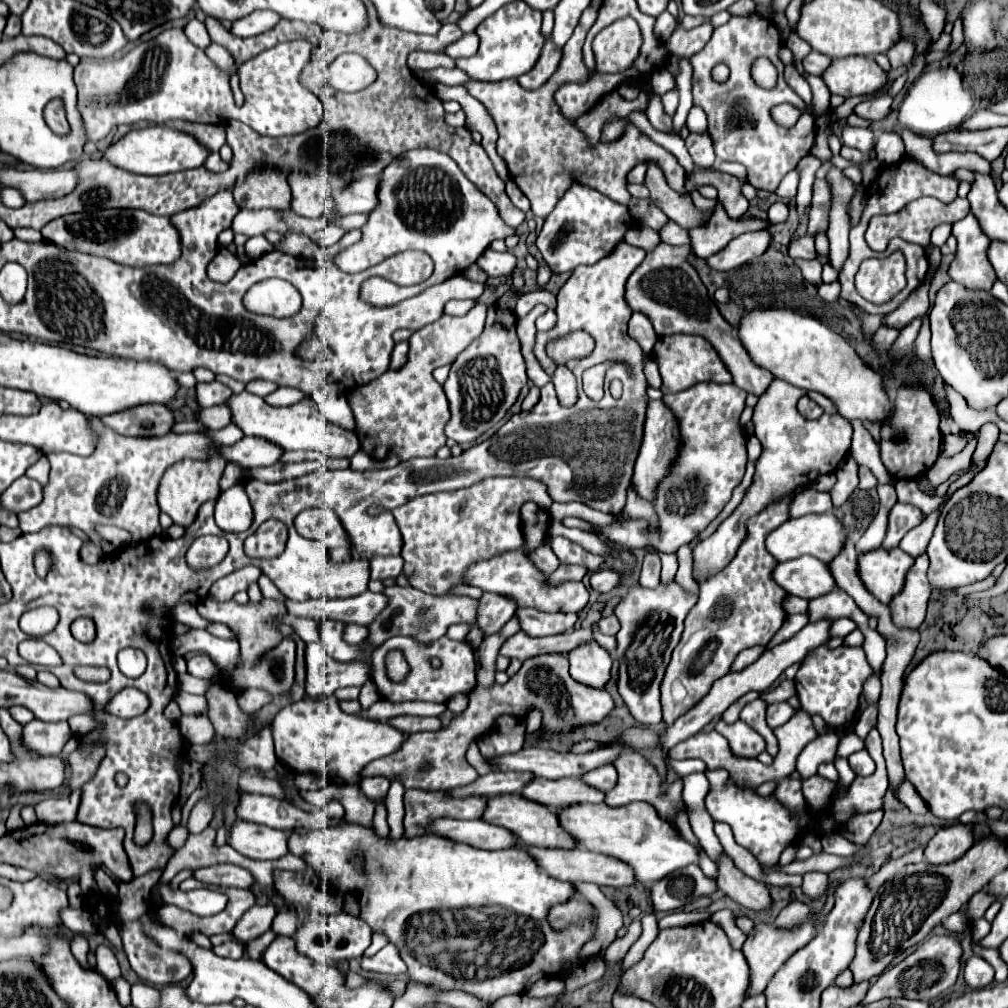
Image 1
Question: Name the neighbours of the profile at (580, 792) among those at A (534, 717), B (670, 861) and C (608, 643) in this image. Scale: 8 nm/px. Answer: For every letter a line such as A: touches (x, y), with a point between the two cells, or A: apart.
A: apart
B: touches (579, 803)
C: apart

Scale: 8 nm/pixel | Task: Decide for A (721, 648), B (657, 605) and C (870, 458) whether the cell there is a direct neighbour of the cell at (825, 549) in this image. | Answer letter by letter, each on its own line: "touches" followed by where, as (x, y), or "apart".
A: touches (766, 536)
B: apart
C: apart

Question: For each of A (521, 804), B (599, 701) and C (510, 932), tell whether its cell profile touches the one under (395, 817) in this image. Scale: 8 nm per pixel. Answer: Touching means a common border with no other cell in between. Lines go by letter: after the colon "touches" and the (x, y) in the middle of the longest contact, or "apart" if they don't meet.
A: apart
B: touches (400, 781)
C: touches (395, 838)

